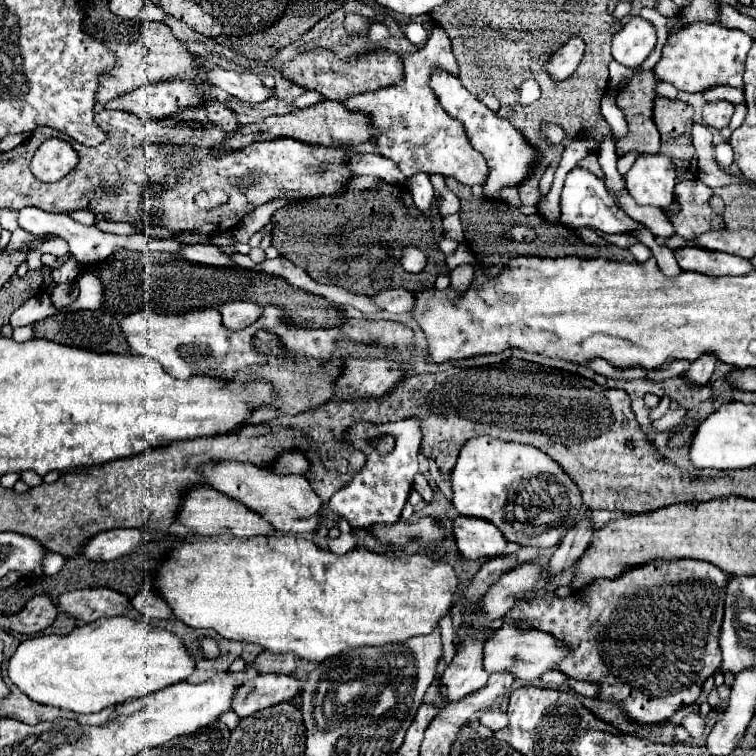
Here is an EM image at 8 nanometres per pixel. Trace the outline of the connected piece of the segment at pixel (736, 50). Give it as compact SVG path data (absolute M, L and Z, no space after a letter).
M697 22L671 34L663 46L663 58L655 66L655 76L673 84L683 92L705 92L713 86L743 86L745 56L753 46L753 38L741 30L725 28L721 24Z

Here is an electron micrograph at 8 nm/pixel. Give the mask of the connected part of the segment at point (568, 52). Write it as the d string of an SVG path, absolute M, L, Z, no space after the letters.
M577 34L571 36L571 38L545 62L547 74L549 74L553 80L557 80L557 82L569 78L569 76L577 70L581 58L583 58L583 50L585 50L585 42L583 42Z

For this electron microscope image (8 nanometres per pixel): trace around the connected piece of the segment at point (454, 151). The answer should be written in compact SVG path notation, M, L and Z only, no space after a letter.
M435 26L423 48L413 54L399 52L399 56L403 60L403 78L395 86L387 86L367 94L355 94L345 98L341 104L351 112L359 112L369 118L371 126L377 130L373 136L377 152L393 160L407 178L419 172L439 172L443 176L453 176L455 180L467 186L483 184L489 173L485 158L469 144L463 124L459 124L459 120L451 118L443 110L439 98L435 96L429 84L437 68L459 76L459 66L451 52L451 42L447 34Z

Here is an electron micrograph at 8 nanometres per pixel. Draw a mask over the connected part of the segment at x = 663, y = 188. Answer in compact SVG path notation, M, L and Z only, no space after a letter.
M665 152L639 154L631 170L625 174L627 190L637 204L665 208L673 202L675 164Z

